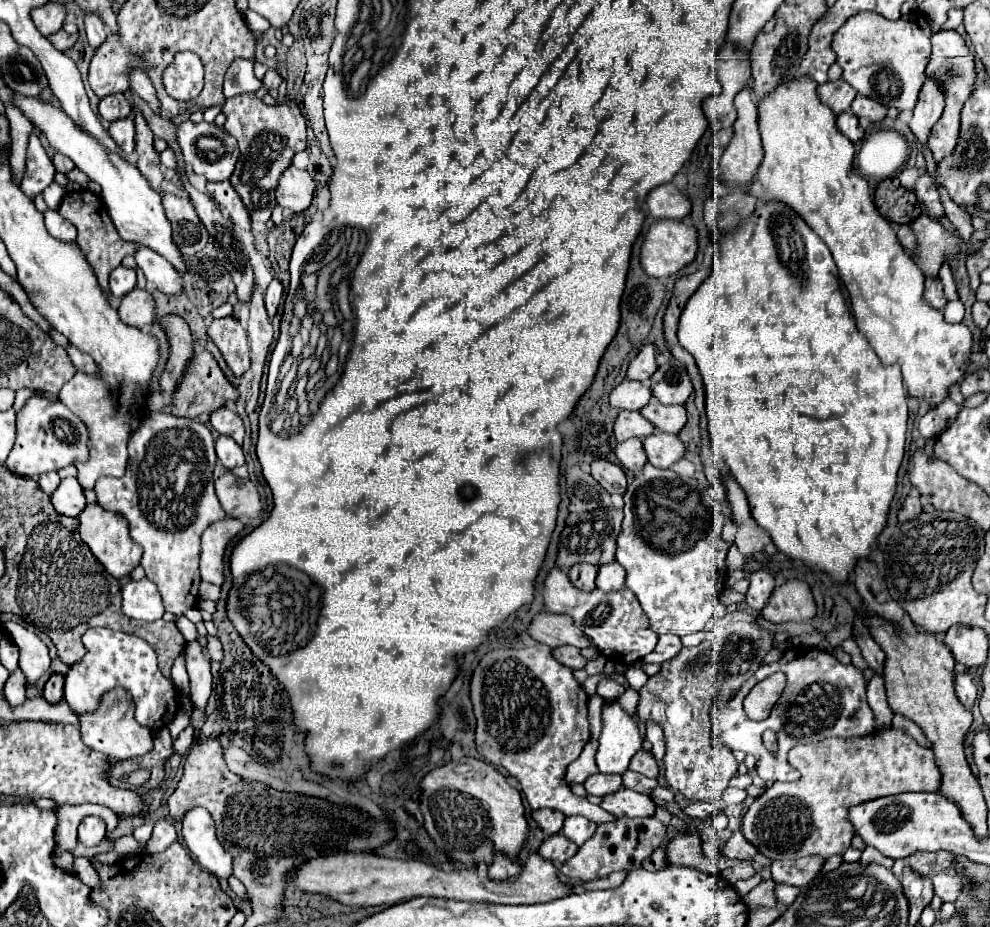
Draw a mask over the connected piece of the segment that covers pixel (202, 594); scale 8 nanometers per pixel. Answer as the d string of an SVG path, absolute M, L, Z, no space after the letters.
M202 581L199 587L199 599L201 600L212 600L214 602L217 602L220 598L220 592L221 588L214 585L210 584L207 582Z

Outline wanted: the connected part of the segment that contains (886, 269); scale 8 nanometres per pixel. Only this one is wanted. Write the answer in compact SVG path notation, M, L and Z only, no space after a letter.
M802 76L794 78L792 82L784 82L780 88L776 88L776 92L758 98L758 130L762 138L764 158L756 170L756 178L744 188L744 192L762 200L782 200L794 208L826 242L834 256L838 276L848 290L858 330L868 338L884 364L894 364L898 358L902 358L902 376L910 396L938 406L944 398L948 398L948 388L960 382L960 378L966 374L972 334L962 322L944 322L942 312L932 310L922 300L924 274L900 248L890 222L878 214L868 182L852 168L854 146L838 130L836 114L832 108L822 104L816 88L818 84L812 82L812 78Z

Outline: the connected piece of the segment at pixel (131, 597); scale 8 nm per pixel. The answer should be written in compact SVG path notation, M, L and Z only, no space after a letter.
M148 578L142 580L130 580L122 586L122 610L130 618L136 620L158 620L164 614L162 598L156 590L156 584Z

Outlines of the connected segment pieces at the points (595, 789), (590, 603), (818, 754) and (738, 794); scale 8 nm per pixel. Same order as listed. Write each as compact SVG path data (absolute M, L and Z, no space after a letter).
M594 774L586 778L584 788L592 796L606 796L622 788L622 778L618 774Z
M552 568L544 580L542 596L544 596L544 606L548 612L568 614L574 620L574 624L600 650L600 654L604 654L612 662L634 664L646 654L650 654L658 642L658 634L650 630L648 618L642 612L640 602L636 602L636 596L628 588L622 588L610 594L598 588L592 592L582 592L572 586L566 572L562 572L560 568Z
M892 726L860 738L828 738L814 744L794 746L788 752L788 762L800 770L802 776L796 782L774 782L750 804L742 818L744 838L770 860L796 860L802 856L830 858L834 854L844 854L856 834L852 822L848 822L848 810L852 806L900 792L938 792L942 780L934 752L918 746L914 738L908 738L908 734Z
M728 786L722 794L724 804L742 804L744 798L746 798L746 792L740 790L740 788L732 788L732 786Z

